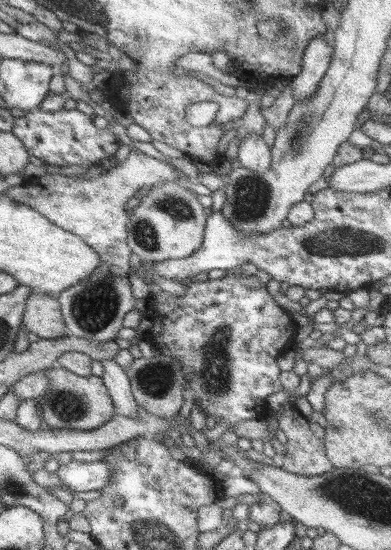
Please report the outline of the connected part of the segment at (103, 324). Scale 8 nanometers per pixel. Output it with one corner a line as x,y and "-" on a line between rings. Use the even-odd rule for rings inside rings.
100,263
88,278
61,292
58,299
67,336
91,341
114,341
123,327
123,318
134,309
134,297
126,276
114,276
106,263

